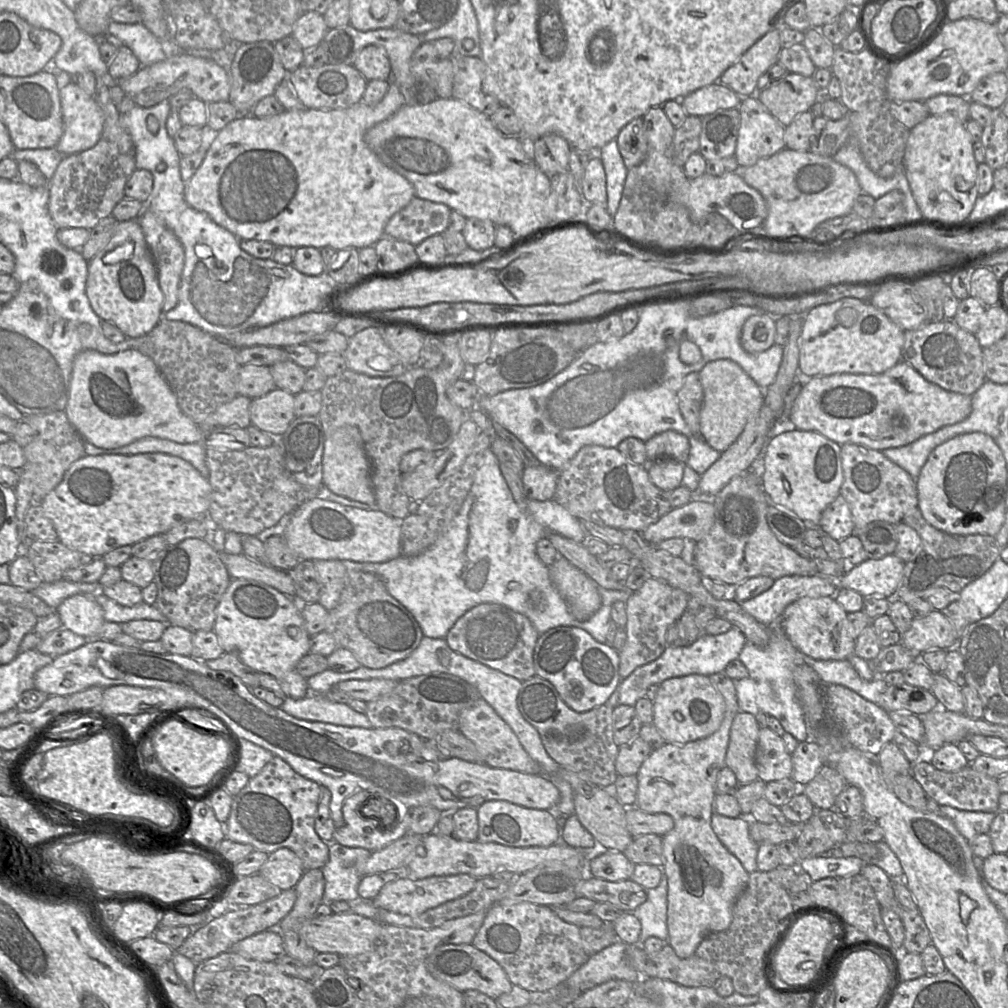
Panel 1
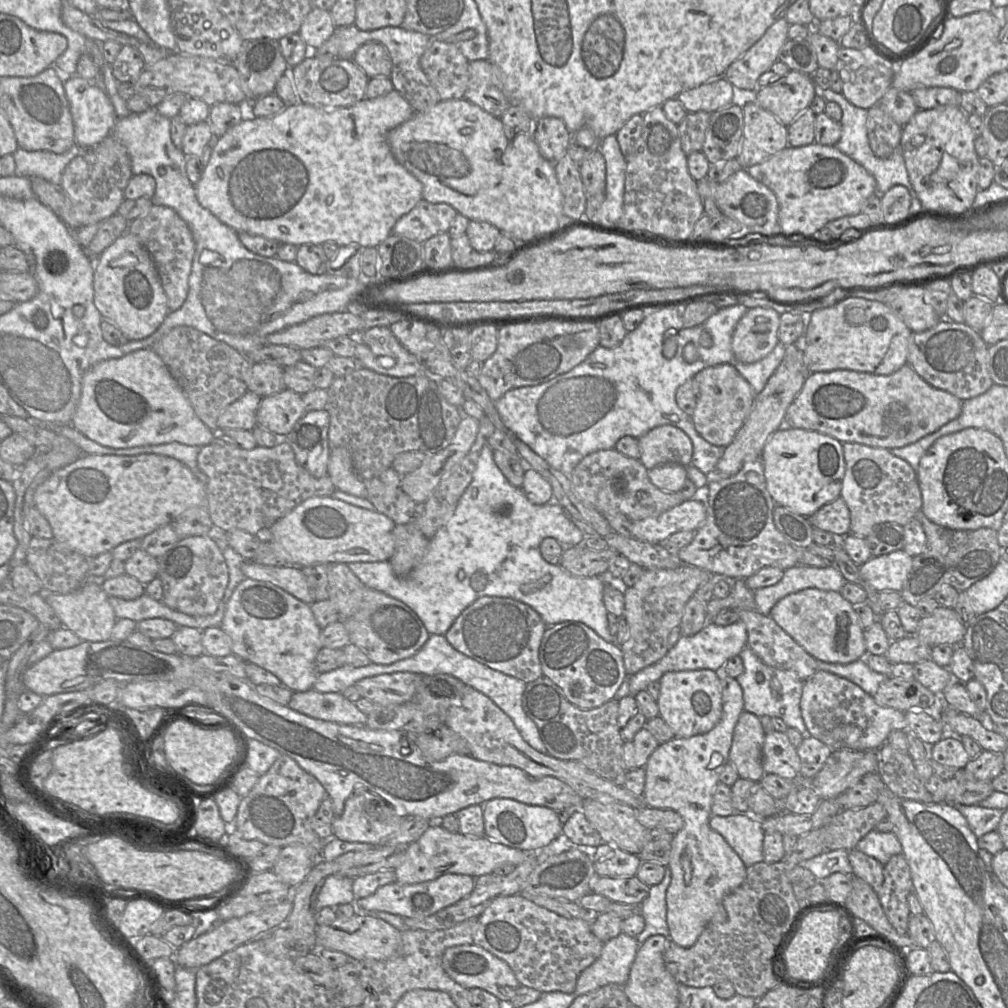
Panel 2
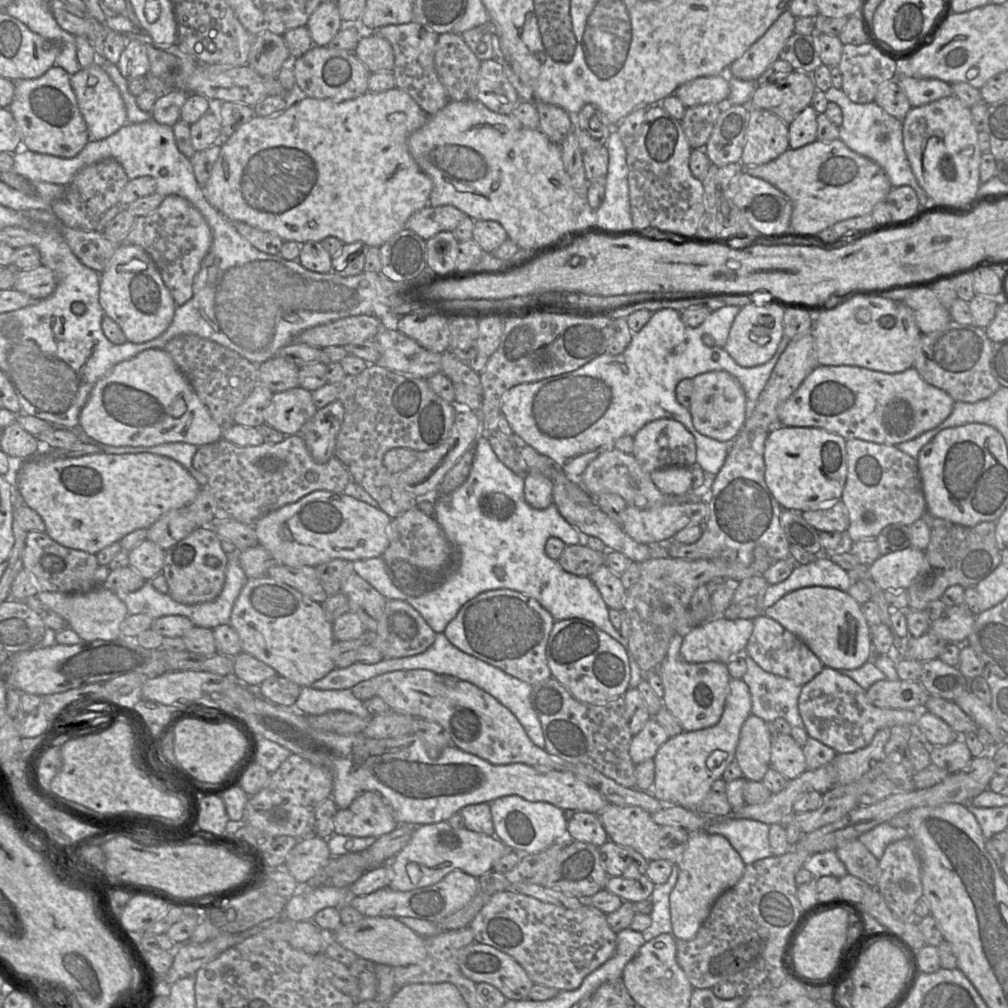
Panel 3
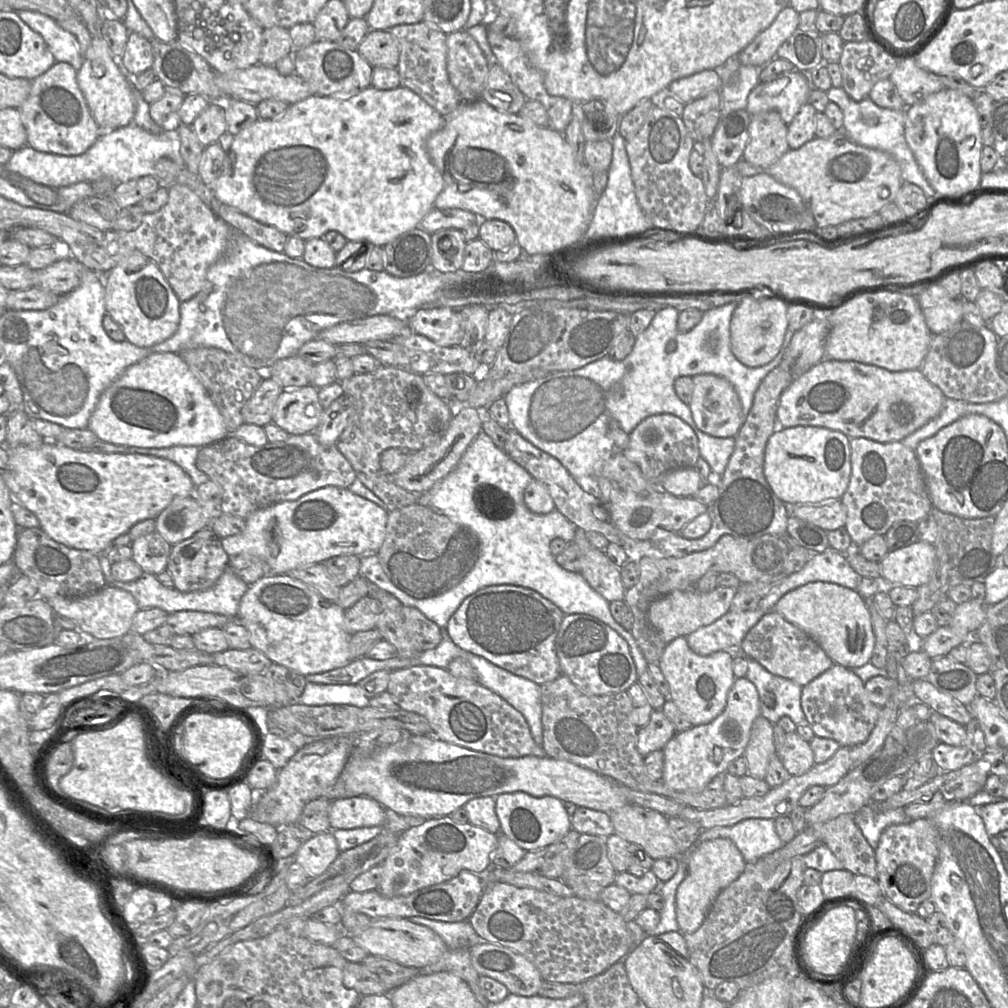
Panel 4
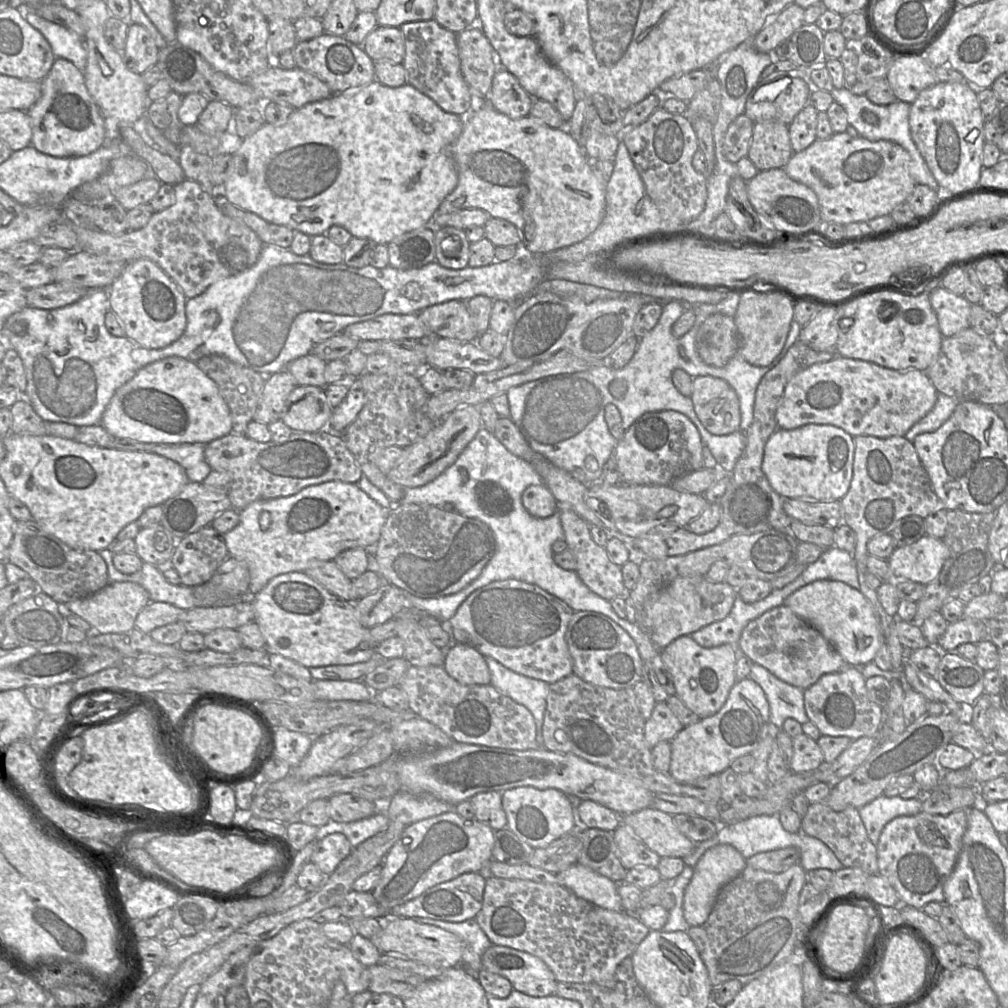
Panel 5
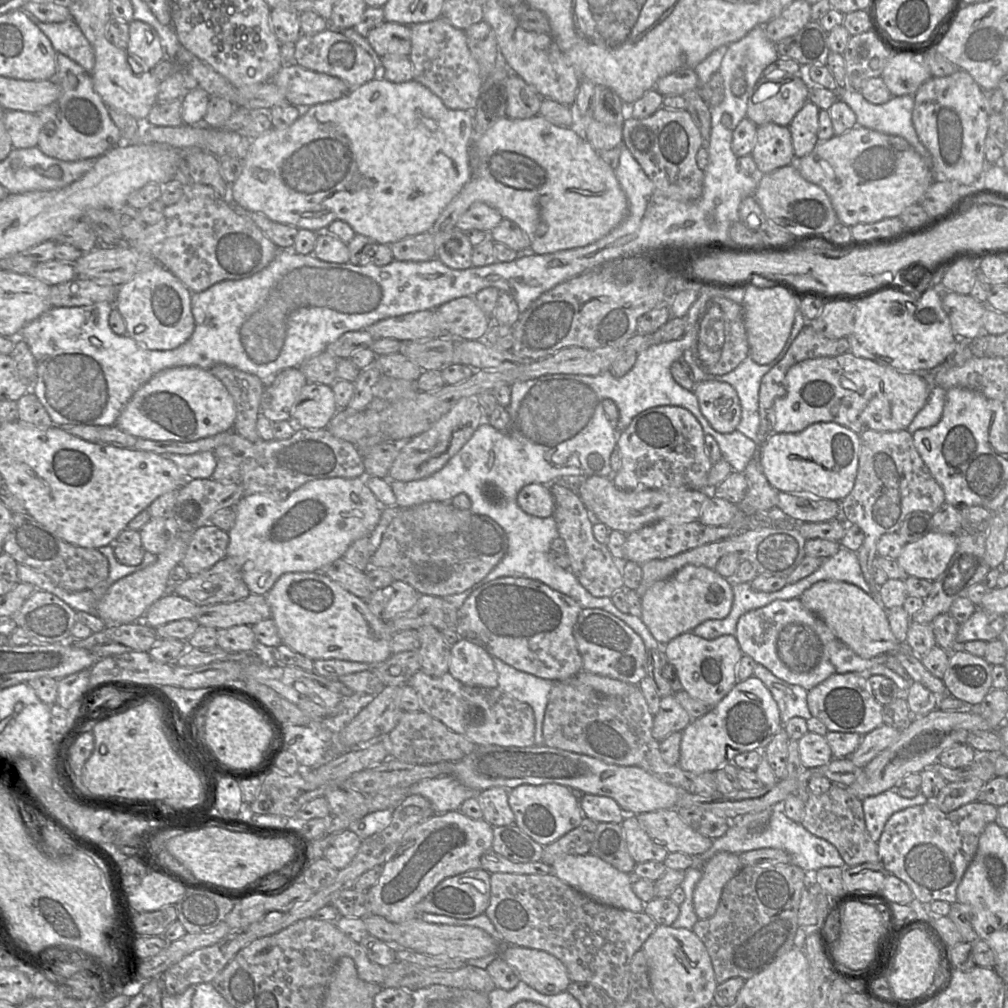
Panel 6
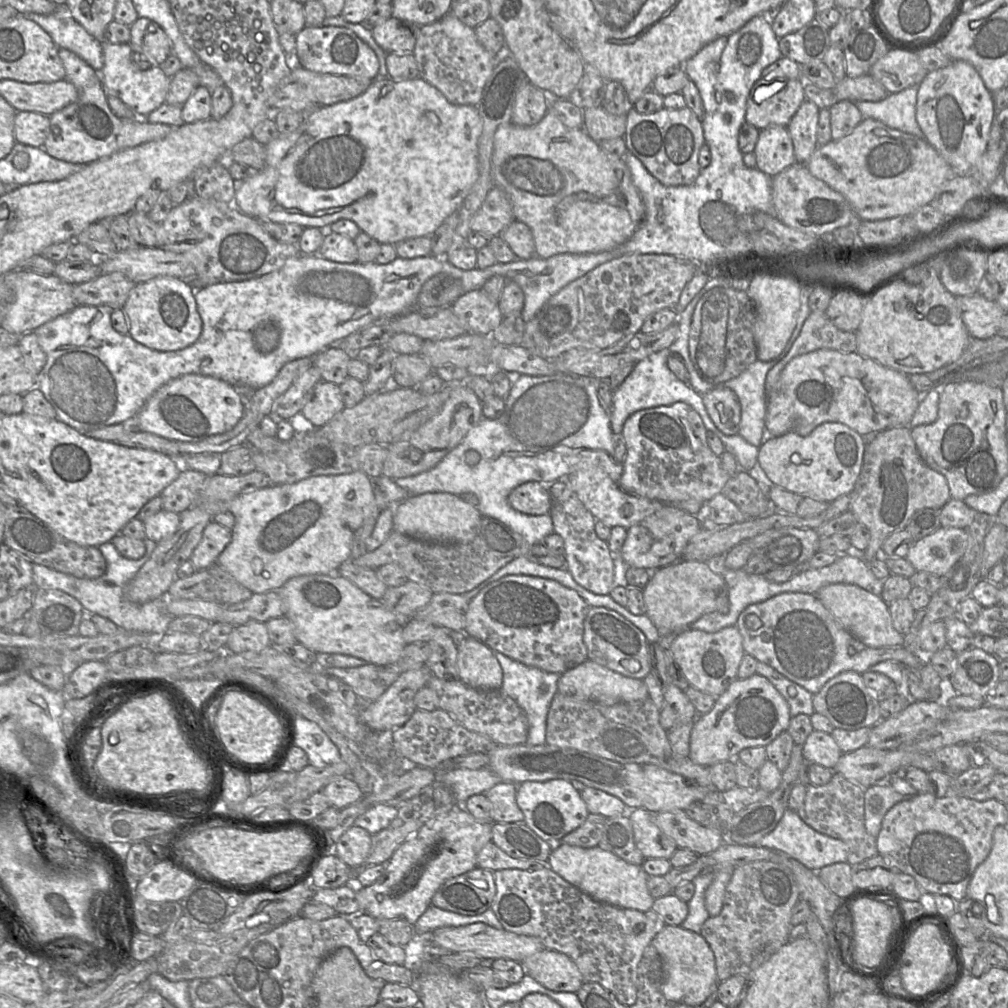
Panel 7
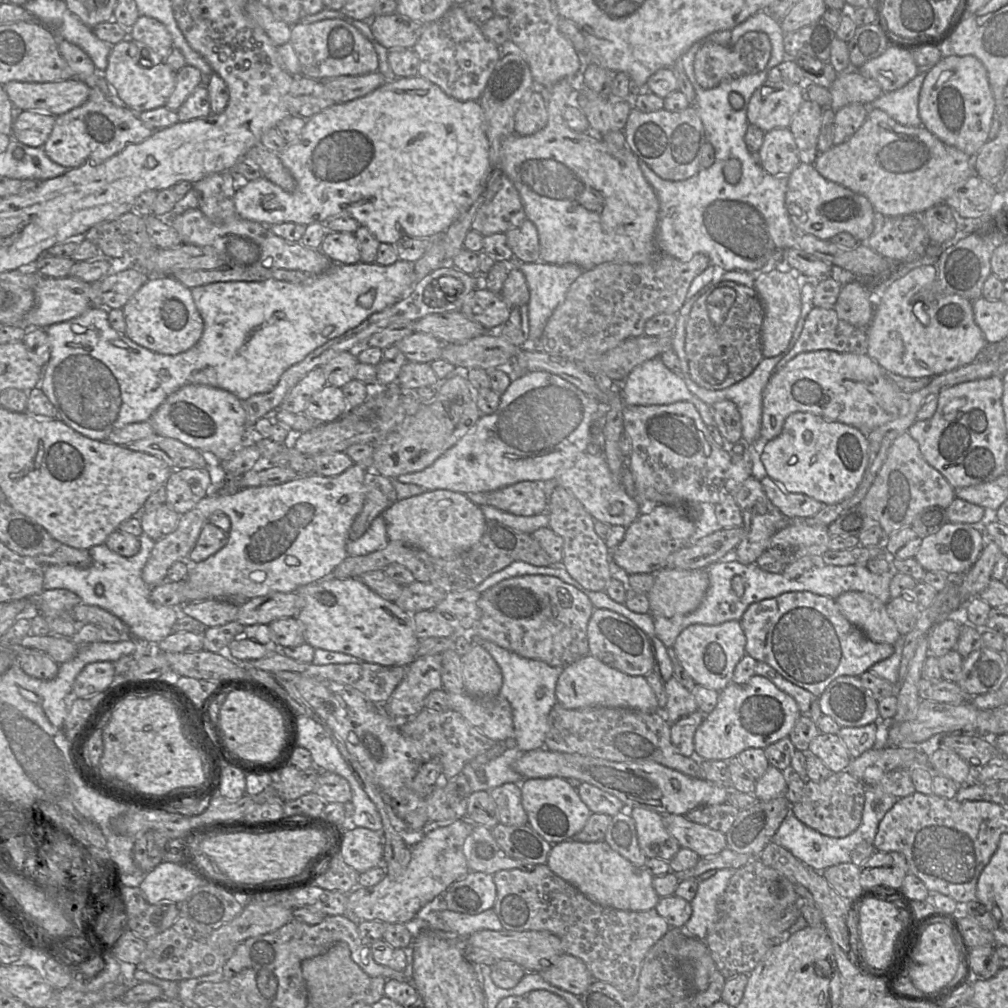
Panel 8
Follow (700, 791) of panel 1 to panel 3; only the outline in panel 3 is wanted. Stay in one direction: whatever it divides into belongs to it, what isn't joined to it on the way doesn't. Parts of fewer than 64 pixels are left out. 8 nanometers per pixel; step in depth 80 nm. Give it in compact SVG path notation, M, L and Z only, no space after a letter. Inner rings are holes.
M731 678L727 687L724 712L716 725L701 730L682 732L669 738L660 746L653 758L655 777L650 792L662 803L663 808L682 806L697 811L697 806L705 798L713 782L722 778L728 765L735 761L740 730L745 720L751 715L751 708L752 700L749 687L742 679ZM705 830L689 832L685 850L673 864L678 866L679 874L670 893L672 935L691 940L709 916L716 899L742 878L746 865L724 836L708 834Z

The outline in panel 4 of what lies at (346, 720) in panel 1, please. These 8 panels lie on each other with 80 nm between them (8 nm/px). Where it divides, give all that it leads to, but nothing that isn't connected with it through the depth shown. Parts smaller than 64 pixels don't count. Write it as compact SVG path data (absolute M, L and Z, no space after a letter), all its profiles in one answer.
M307 682L299 703L309 706L328 704L346 704L357 707L369 705L369 698L364 695L358 684L317 684Z

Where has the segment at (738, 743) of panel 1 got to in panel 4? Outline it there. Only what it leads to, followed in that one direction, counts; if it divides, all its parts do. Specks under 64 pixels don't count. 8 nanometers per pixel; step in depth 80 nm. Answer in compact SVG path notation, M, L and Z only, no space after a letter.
M758 716L753 722L750 739L743 754L747 761L747 774L756 779L764 779L768 764L775 753L773 724L763 716Z

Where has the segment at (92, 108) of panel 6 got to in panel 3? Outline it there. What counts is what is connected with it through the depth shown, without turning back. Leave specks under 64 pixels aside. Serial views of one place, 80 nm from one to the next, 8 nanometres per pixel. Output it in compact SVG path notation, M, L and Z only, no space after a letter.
M54 65L39 78L15 81L14 97L8 109L19 129L23 149L72 158L89 142L87 125L71 87L70 76Z

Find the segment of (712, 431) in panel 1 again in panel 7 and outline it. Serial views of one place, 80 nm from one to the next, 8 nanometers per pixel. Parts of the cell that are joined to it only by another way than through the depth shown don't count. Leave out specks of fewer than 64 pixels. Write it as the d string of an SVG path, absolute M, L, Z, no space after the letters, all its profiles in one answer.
M714 386L701 395L707 413L724 435L736 435L741 421L741 406L737 395L724 386Z

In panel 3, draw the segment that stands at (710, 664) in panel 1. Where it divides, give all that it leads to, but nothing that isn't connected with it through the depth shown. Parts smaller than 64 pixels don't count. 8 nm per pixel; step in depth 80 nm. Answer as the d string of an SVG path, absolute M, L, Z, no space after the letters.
M711 618L683 636L680 655L689 663L727 663L745 647L753 631L752 619Z

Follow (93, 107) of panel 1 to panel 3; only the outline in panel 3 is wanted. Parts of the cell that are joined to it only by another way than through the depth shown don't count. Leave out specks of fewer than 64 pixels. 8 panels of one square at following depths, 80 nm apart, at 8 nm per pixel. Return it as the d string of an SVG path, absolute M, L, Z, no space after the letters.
M99 60L70 76L78 107L86 122L90 141L102 140L127 123L127 111L118 87L102 69Z

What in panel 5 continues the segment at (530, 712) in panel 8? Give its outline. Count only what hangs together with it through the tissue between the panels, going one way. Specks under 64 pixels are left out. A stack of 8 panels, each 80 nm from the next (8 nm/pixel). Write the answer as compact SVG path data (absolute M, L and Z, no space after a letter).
M486 657L486 662L491 676L490 685L532 713L536 724L536 740L543 747L542 727L550 684L518 674L493 658Z

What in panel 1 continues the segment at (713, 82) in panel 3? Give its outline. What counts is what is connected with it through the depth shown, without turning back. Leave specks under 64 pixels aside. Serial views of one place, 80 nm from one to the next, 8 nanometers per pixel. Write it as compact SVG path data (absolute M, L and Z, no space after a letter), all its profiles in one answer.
M715 82L685 96L682 107L688 116L704 117L717 110L738 108L741 100L732 89Z

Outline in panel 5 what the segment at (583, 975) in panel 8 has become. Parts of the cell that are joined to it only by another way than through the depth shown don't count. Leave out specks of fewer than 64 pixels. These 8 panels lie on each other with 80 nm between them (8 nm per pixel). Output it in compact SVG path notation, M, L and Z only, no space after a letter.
M492 944L482 955L482 966L508 979L514 990L533 997L555 995L557 980L551 969L539 957L507 946Z

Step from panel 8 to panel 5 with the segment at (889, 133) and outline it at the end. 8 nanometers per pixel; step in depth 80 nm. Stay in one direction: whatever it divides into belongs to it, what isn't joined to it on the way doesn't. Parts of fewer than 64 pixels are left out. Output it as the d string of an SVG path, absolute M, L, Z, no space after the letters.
M849 129L834 133L826 140L816 139L805 150L793 153L783 169L791 179L814 191L823 224L836 223L845 226L890 215L897 205L904 203L917 185L910 174L910 162L909 153L897 143L888 140L870 141Z

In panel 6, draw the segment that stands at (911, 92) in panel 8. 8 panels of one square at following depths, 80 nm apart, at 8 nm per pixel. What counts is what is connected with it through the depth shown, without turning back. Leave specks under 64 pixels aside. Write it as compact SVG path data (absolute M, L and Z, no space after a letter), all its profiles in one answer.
M838 87L838 99L855 113L857 125L907 140L917 153L930 164L930 154L920 141L912 122L914 95L893 96L880 105L868 102L859 90Z

